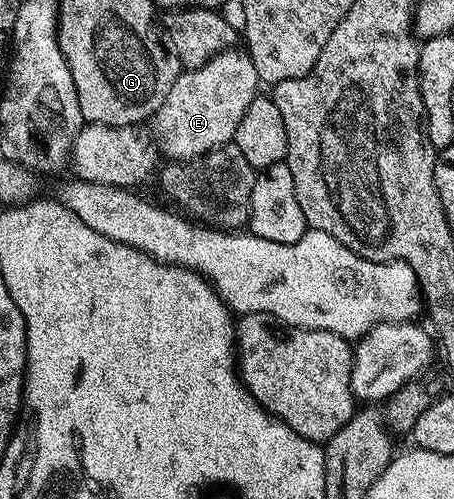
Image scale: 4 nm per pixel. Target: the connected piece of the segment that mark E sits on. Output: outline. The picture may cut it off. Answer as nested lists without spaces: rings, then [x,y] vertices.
[[[228,50],[217,54],[205,66],[189,68],[180,71],[177,82],[165,94],[165,102],[155,111],[153,117],[153,139],[162,155],[168,161],[178,162],[197,159],[207,152],[213,151],[220,145],[230,145],[235,138],[237,126],[245,110],[249,110],[249,102],[257,95],[261,88],[261,81],[257,70],[253,70],[253,62],[246,51]]]

